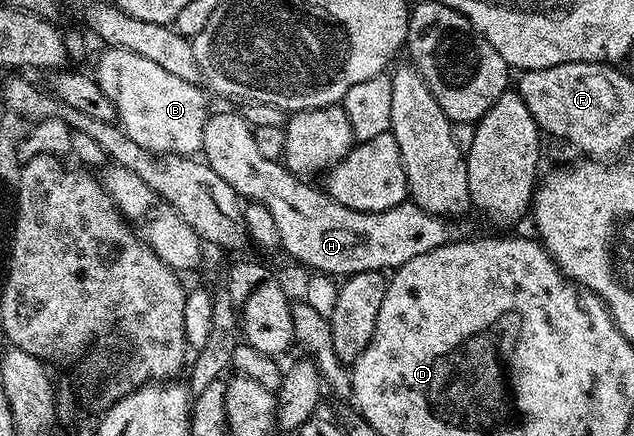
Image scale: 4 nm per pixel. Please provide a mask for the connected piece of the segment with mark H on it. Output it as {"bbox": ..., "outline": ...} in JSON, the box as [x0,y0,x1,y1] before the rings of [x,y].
{"bbox":[201,111,467,278],"outline":[[[241,111],[218,112],[207,119],[204,126],[201,155],[232,190],[236,190],[243,201],[254,201],[263,204],[276,222],[281,251],[291,256],[291,261],[315,268],[318,272],[327,272],[330,276],[345,278],[355,276],[358,272],[380,272],[404,266],[404,262],[412,262],[412,258],[420,258],[420,254],[428,254],[428,250],[436,250],[445,244],[453,244],[467,235],[466,228],[454,218],[434,216],[412,202],[397,204],[388,210],[379,212],[361,212],[352,210],[340,202],[336,202],[321,187],[313,188],[303,177],[294,175],[285,163],[264,158],[256,147],[254,128],[242,116]]]}

